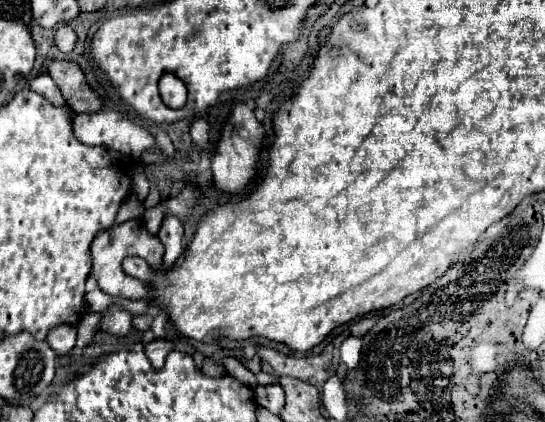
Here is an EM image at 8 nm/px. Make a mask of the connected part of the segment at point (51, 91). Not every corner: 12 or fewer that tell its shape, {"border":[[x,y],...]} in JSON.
{"border":[[48,74],[30,82],[34,92],[46,96],[52,104],[66,106],[58,86]]}

